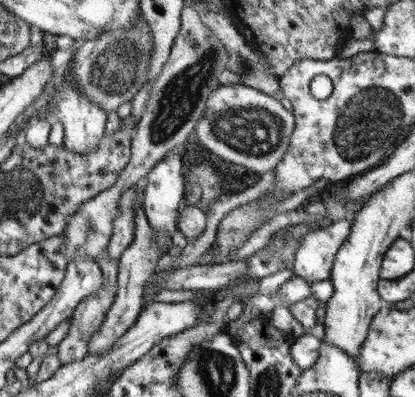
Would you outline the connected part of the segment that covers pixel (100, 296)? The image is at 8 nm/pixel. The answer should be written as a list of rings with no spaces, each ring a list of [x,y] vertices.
[[[105,254],[97,258],[97,264],[102,272],[103,285],[94,295],[83,297],[73,309],[69,319],[69,328],[65,337],[56,345],[60,365],[70,364],[79,361],[86,356],[87,343],[92,334],[100,327],[104,321],[106,312],[113,302],[115,296],[115,286],[117,283],[117,258],[108,257]]]

